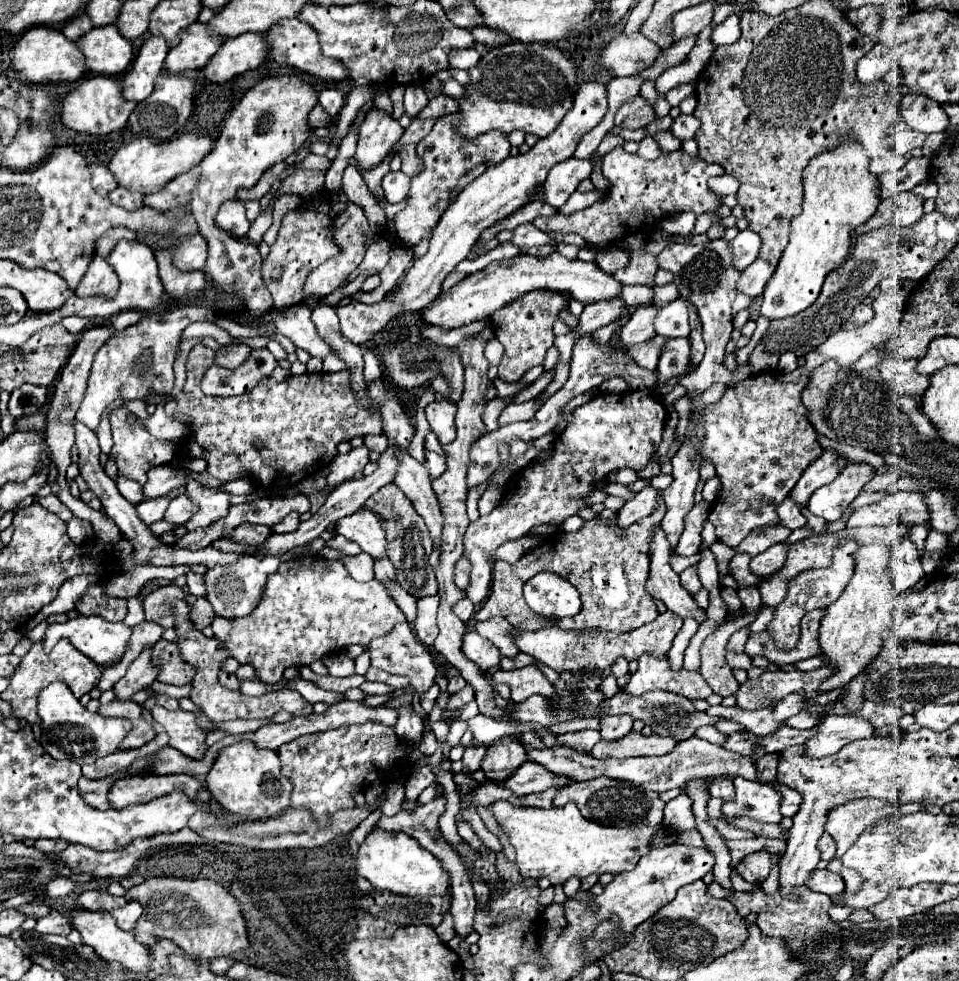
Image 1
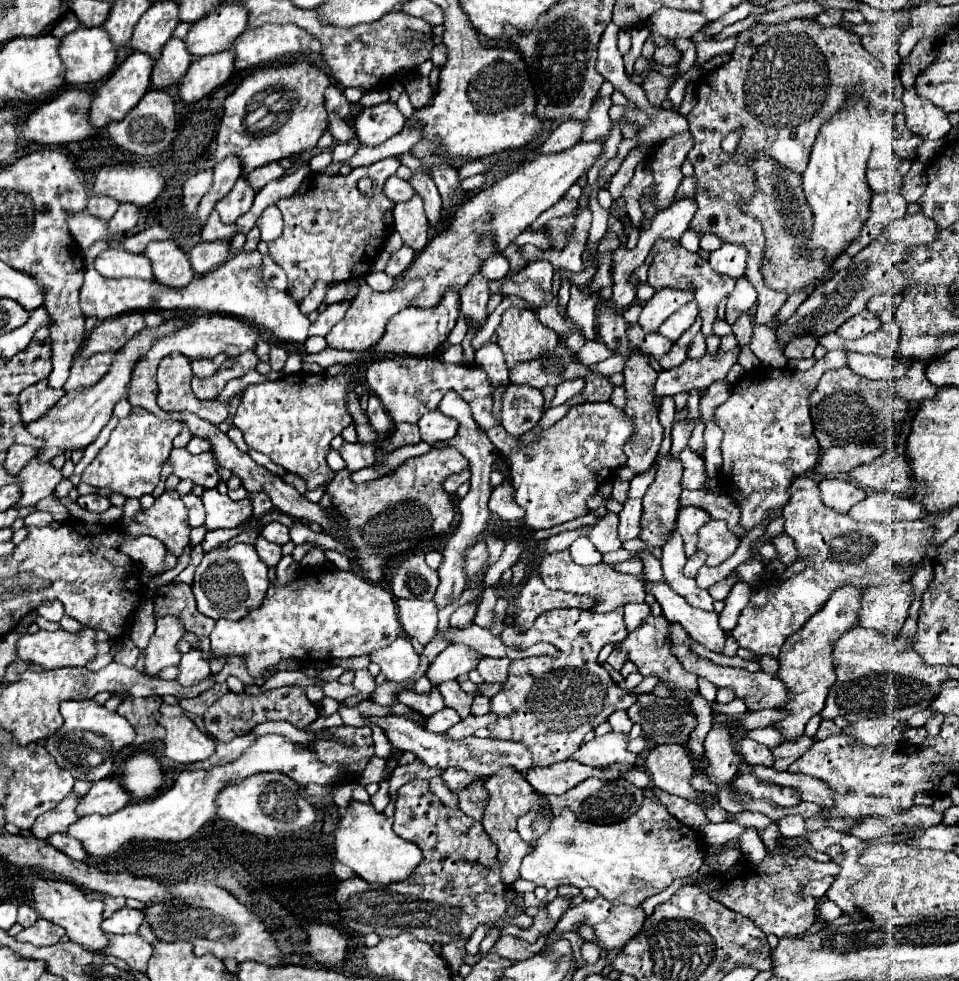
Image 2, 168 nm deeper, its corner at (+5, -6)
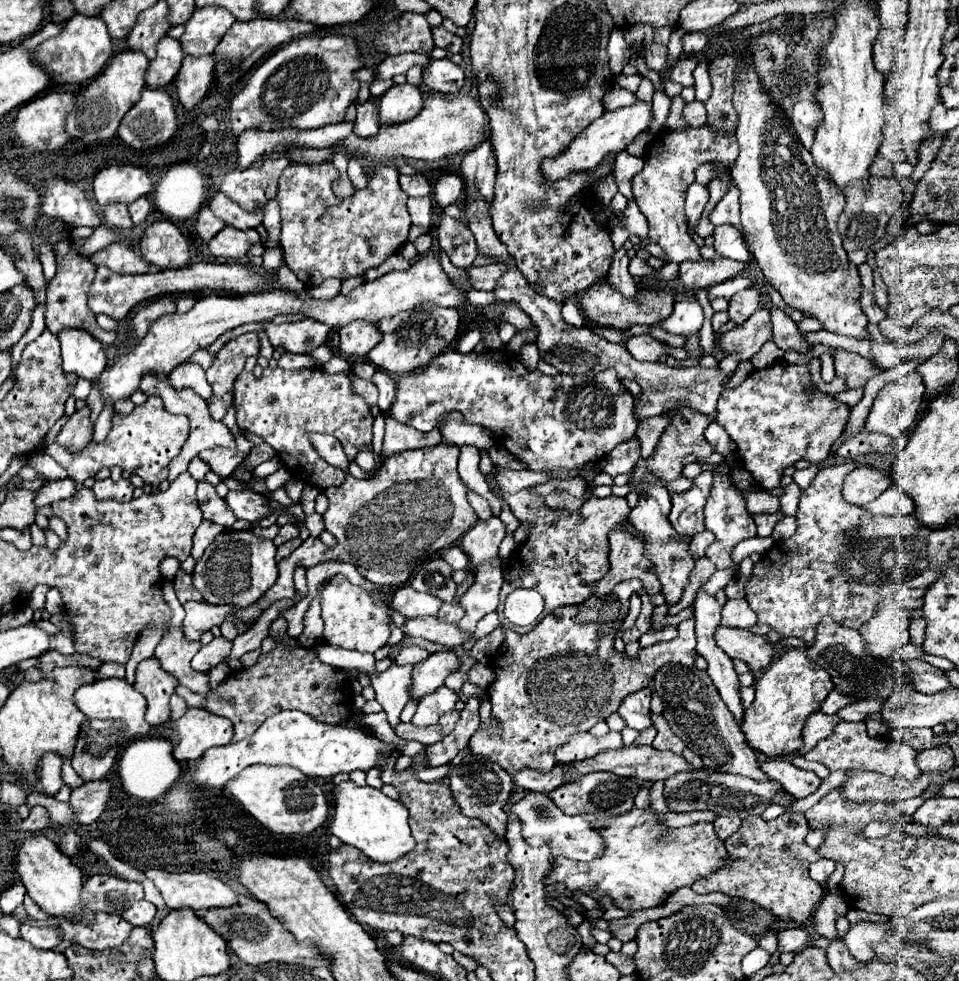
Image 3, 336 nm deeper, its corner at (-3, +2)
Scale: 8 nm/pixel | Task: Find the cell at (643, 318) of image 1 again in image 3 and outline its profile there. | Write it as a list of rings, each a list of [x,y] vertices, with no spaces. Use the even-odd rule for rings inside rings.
[[[714,257],[714,259],[700,259],[700,261],[684,261],[680,263],[680,277],[678,283],[684,285],[686,289],[702,289],[702,287],[712,287],[716,283],[722,283],[726,279],[732,279],[730,275],[738,275],[744,271],[748,263],[724,259],[724,257]]]

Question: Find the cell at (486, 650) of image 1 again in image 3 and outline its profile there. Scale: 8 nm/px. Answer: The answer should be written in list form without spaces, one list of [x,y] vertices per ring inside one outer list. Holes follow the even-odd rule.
[[[452,651],[432,653],[424,663],[418,663],[412,669],[412,685],[408,689],[410,699],[420,701],[424,695],[436,691],[440,685],[444,685],[448,673],[458,671],[458,665],[458,657]]]

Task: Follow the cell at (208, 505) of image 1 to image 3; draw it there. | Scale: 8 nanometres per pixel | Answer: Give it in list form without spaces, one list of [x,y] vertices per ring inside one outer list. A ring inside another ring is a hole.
[[[230,491],[226,495],[226,503],[230,505],[230,509],[238,519],[244,519],[250,523],[256,523],[270,513],[268,497],[258,495],[254,491]]]

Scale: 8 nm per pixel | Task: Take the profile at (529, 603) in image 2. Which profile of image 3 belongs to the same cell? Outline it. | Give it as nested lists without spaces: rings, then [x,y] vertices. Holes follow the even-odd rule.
[[[522,489],[518,493],[500,491],[500,495],[510,505],[514,517],[522,525],[530,525],[530,531],[528,531],[528,539],[524,543],[520,543],[506,561],[504,583],[500,589],[500,605],[496,611],[500,613],[502,625],[506,625],[508,629],[512,629],[516,633],[528,633],[532,627],[512,625],[504,617],[502,611],[504,611],[506,595],[520,587],[536,589],[546,601],[544,611],[538,617],[538,621],[542,617],[546,617],[548,613],[552,613],[556,607],[582,603],[586,597],[590,597],[594,583],[608,573],[608,565],[610,565],[608,533],[612,531],[612,527],[620,527],[620,523],[624,523],[624,519],[628,519],[630,507],[624,497],[610,495],[606,499],[600,499],[596,495],[588,495],[580,509],[566,513],[566,511],[548,509],[544,499],[528,489]]]

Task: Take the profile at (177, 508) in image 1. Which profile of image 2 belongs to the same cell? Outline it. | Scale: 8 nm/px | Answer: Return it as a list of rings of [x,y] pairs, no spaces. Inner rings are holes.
[[[188,493],[182,497],[186,509],[188,509],[188,523],[190,527],[200,527],[204,523],[204,505],[200,501],[200,497]]]

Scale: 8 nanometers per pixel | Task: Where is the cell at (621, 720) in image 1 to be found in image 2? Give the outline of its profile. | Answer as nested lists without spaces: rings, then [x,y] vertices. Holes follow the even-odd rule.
[[[616,711],[616,713],[612,713],[612,715],[608,717],[608,723],[612,725],[612,731],[614,731],[614,733],[624,733],[624,735],[628,735],[630,729],[632,729],[632,721],[628,719],[626,711]]]

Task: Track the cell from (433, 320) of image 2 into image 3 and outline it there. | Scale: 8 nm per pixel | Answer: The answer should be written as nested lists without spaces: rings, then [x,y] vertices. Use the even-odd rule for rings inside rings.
[[[420,303],[420,307],[412,307],[412,311],[402,311],[378,323],[382,341],[368,353],[368,361],[382,371],[406,375],[418,367],[426,367],[430,359],[440,355],[454,341],[458,327],[460,315],[456,309],[438,309],[434,303]]]

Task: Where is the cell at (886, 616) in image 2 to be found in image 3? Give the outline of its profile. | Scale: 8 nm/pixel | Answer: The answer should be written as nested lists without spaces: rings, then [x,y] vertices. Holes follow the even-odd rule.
[[[894,599],[880,601],[876,617],[858,629],[868,647],[868,655],[890,659],[898,647],[910,641],[908,623],[906,611]]]

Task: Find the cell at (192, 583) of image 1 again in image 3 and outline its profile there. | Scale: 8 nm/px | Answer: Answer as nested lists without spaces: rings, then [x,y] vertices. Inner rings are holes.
[[[202,521],[200,527],[196,529],[194,533],[194,547],[192,547],[192,557],[194,559],[200,559],[204,549],[224,531],[224,527],[220,525],[214,525],[214,523],[208,523],[208,521]]]

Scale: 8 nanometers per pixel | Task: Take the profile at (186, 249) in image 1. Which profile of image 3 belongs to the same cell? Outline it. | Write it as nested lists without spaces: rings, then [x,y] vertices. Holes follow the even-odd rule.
[[[224,227],[210,243],[210,251],[216,257],[228,257],[228,259],[242,259],[248,249],[260,241],[260,235],[256,229],[234,229],[234,227]]]

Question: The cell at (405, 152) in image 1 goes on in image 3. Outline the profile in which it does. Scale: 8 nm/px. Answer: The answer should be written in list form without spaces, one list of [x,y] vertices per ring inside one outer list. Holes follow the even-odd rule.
[[[442,215],[436,233],[440,247],[448,253],[454,267],[466,269],[472,265],[474,257],[478,255],[478,249],[476,249],[476,239],[468,229],[466,221]]]

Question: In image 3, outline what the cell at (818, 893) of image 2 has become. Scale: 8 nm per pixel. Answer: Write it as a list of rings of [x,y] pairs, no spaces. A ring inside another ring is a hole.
[[[818,859],[810,865],[810,877],[818,883],[824,885],[824,881],[828,879],[828,875],[834,871],[834,863],[830,859]]]

